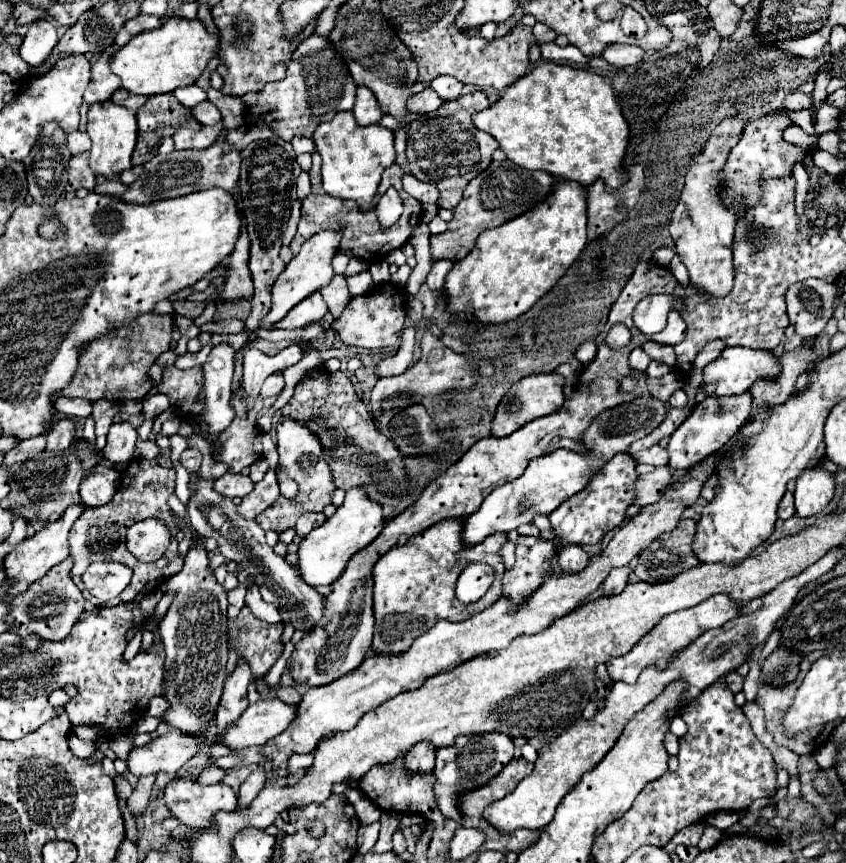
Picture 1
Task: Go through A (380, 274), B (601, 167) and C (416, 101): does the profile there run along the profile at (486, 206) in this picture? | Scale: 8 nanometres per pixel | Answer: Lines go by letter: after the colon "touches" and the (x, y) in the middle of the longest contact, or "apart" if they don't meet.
A: apart
B: touches (532, 169)
C: apart

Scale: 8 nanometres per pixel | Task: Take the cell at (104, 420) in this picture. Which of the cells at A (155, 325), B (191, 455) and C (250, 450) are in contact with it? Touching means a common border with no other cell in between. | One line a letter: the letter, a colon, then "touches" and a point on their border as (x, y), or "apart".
A: touches (106, 400)
B: apart
C: apart

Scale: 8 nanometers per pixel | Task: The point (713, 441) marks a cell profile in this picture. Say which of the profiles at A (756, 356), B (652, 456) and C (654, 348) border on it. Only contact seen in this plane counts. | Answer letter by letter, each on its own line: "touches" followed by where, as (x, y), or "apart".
A: touches (729, 395)
B: touches (669, 456)
C: apart

